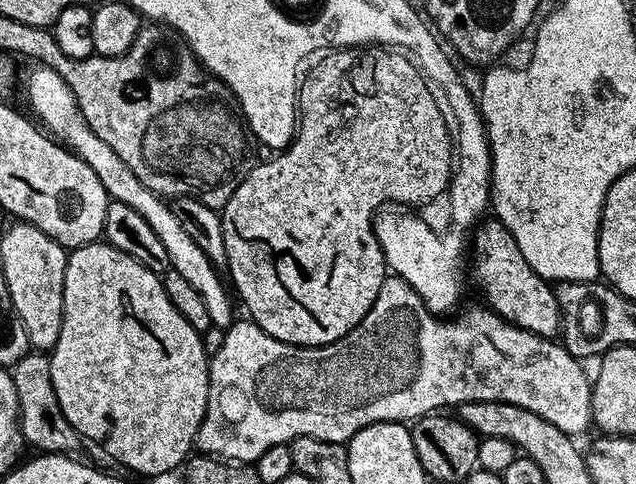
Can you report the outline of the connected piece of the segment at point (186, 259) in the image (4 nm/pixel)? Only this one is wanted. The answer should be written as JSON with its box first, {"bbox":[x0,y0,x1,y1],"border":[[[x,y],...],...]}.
{"bbox":[26,66,234,329],"border":[[[43,66],[32,68],[34,69],[26,76],[26,100],[30,103],[29,111],[36,117],[37,123],[59,144],[80,157],[85,164],[92,166],[96,178],[100,178],[106,195],[111,201],[126,203],[136,210],[141,218],[144,218],[147,227],[156,234],[156,238],[168,252],[171,271],[183,275],[204,299],[211,325],[215,328],[227,329],[233,323],[234,314],[232,314],[232,302],[217,274],[219,272],[217,265],[214,265],[207,254],[188,236],[184,226],[172,212],[171,205],[163,197],[144,186],[144,183],[140,182],[128,166],[117,157],[115,151],[96,136],[95,131],[85,121],[84,114],[77,104],[77,98],[73,96],[72,90],[65,84],[64,79],[60,78],[60,74],[54,69]]]}

